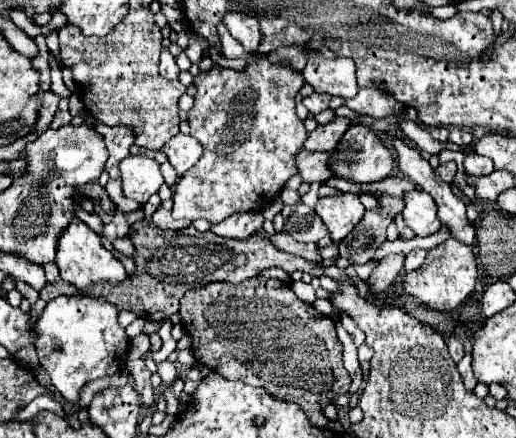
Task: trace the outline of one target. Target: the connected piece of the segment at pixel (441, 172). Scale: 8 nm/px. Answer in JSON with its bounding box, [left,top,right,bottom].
[435,162,457,184]

